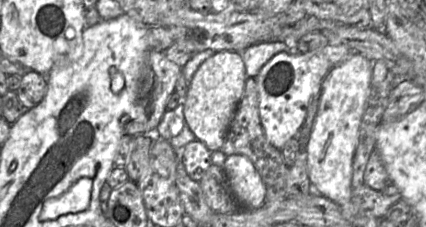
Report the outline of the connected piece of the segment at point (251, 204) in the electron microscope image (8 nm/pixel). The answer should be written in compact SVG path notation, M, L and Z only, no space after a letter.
M241 154L227 156L223 169L239 210L258 209L265 203L264 182L247 156Z

